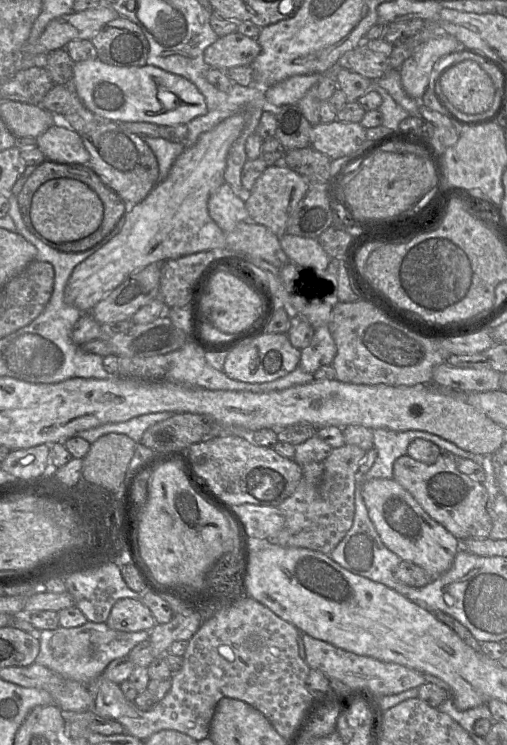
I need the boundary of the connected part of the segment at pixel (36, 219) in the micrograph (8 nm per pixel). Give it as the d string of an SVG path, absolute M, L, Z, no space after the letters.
M52 179L35 192L30 216L36 231L49 241L71 242L87 237L98 229L103 219L103 204L95 192L81 181Z

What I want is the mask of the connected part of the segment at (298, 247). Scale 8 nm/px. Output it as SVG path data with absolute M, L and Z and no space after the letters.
M285 233L279 237L280 245L289 262L297 264L312 273L312 281L322 290L322 284L331 283L327 267L331 257L326 253L317 238L308 238Z

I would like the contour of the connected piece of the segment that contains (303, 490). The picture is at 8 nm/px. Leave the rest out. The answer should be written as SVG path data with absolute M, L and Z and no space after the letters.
M345 444L339 448L332 449L330 455L323 461L324 474L319 484L308 483L304 479L302 471L302 480L295 491L278 506L285 516L284 527L275 538L267 538L266 540L282 547L307 548L329 555L352 527L358 468L366 452L352 444Z

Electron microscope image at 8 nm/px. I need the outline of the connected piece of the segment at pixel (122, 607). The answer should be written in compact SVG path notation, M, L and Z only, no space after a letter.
M124 598L113 605L106 624L122 632L139 632L151 631L158 623L140 600Z

